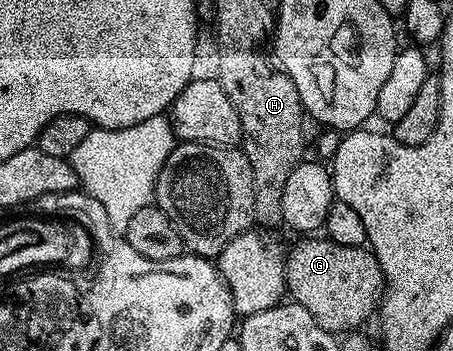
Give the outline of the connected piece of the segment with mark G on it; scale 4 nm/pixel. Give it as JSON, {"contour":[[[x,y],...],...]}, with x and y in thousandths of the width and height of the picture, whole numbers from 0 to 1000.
{"contour":[[[680,670],[634,712],[627,738],[627,809],[631,835],[651,866],[675,875],[693,897],[693,920],[735,954],[757,954],[797,934],[812,900],[832,889],[839,849],[848,840],[848,786],[834,738],[812,704],[764,704],[704,672]]]}

